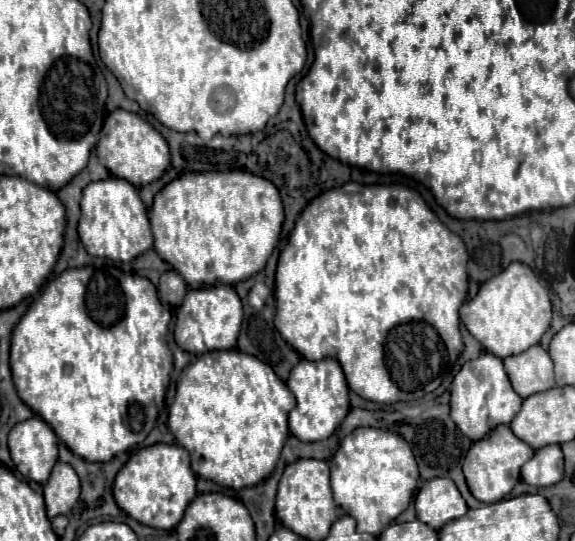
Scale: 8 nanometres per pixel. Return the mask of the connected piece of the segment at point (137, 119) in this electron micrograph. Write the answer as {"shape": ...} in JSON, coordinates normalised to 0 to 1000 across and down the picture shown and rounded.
{"shape":[[[214,200],[197,203],[172,248],[169,262],[169,292],[172,299],[203,329],[217,329],[221,336],[231,336],[231,344],[252,344],[266,333],[273,333],[287,311],[294,307],[294,270],[280,248],[242,211],[221,207]]]}

